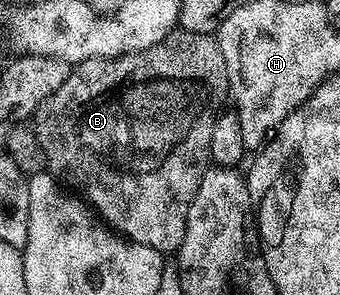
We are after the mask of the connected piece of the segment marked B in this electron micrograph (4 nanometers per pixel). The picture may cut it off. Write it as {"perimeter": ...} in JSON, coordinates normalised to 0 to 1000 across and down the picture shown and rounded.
{"perimeter":[[[524,98],[491,119],[468,149],[429,169],[356,183],[347,197],[271,197],[224,214],[206,234],[197,271],[185,271],[185,285],[174,285],[174,298],[162,298],[162,312],[129,322],[106,349],[91,386],[91,437],[132,519],[141,586],[188,620],[194,634],[218,631],[218,637],[203,637],[224,647],[341,790],[376,807],[382,820],[432,827],[432,841],[456,841],[479,868],[497,868],[538,827],[538,800],[550,773],[550,719],[562,705],[568,668],[606,576],[621,559],[618,495],[632,451],[626,397],[638,386],[638,356],[668,332],[674,315],[668,217],[656,203],[656,176],[644,163],[635,125],[621,115]]]}

